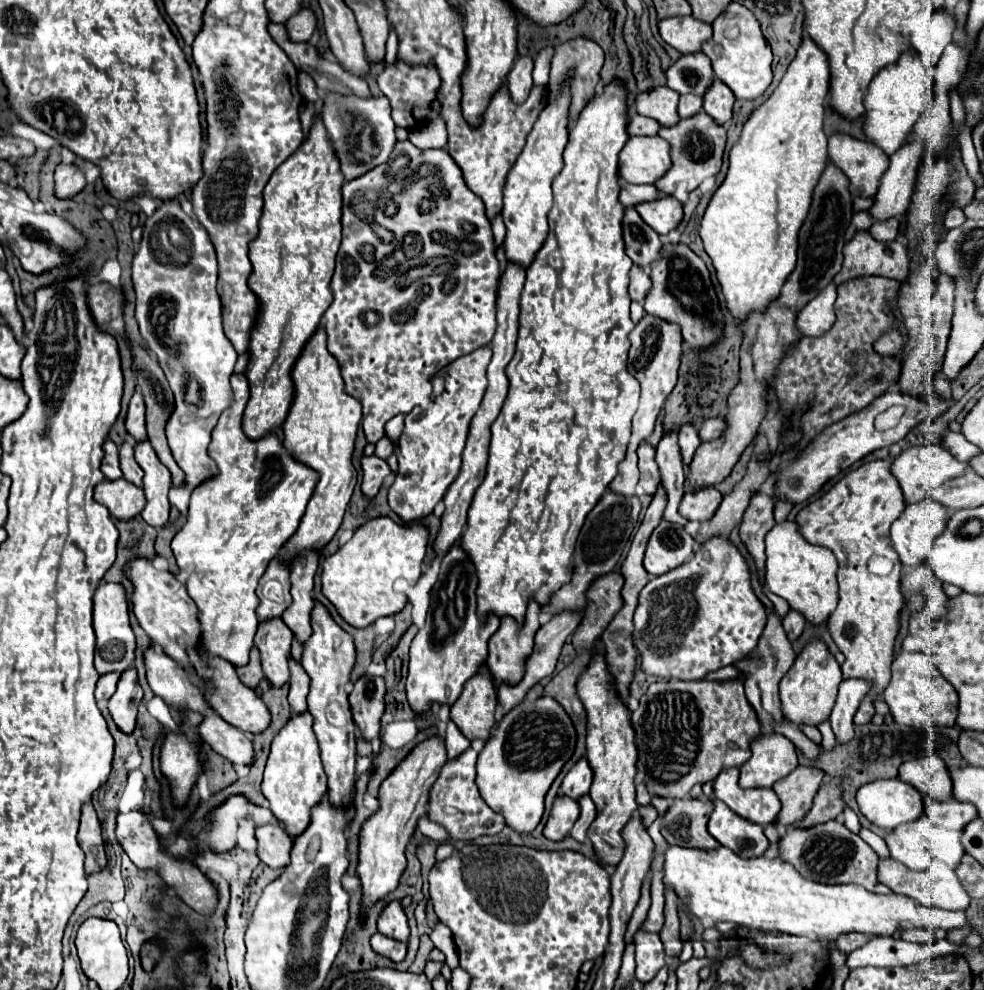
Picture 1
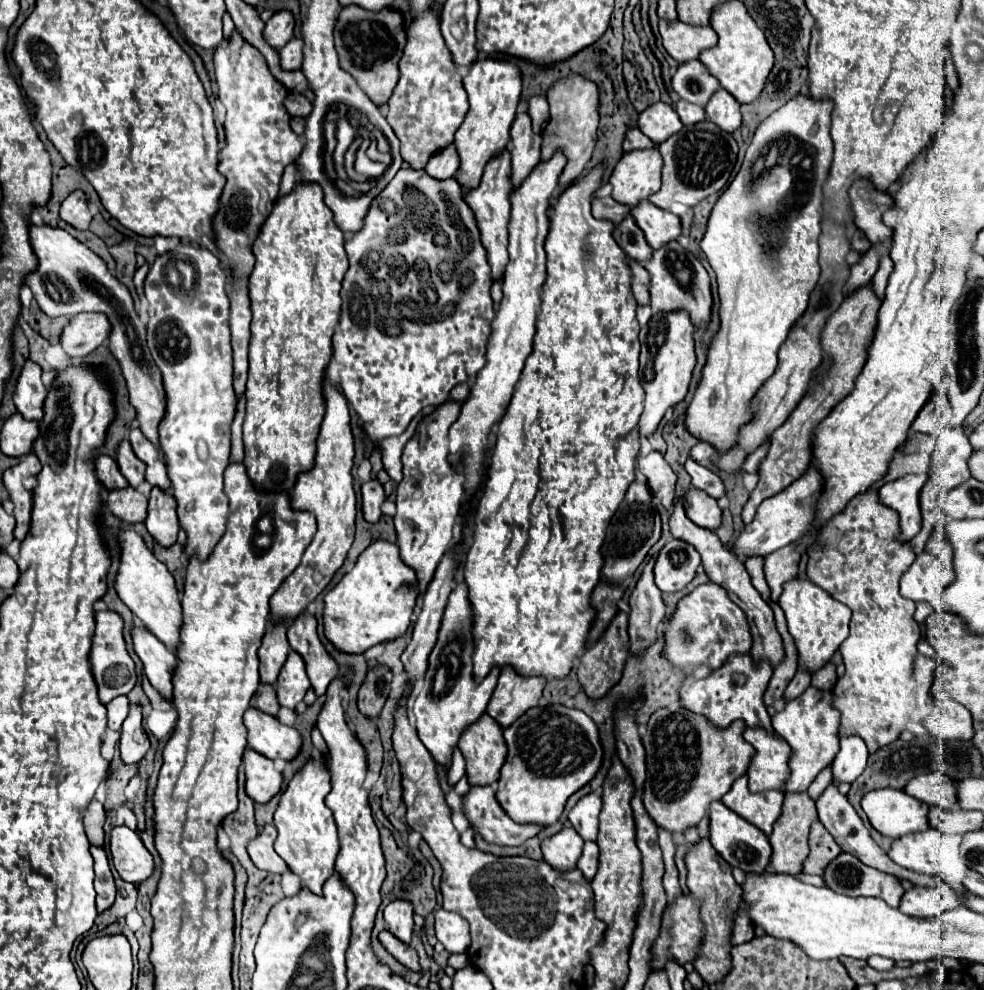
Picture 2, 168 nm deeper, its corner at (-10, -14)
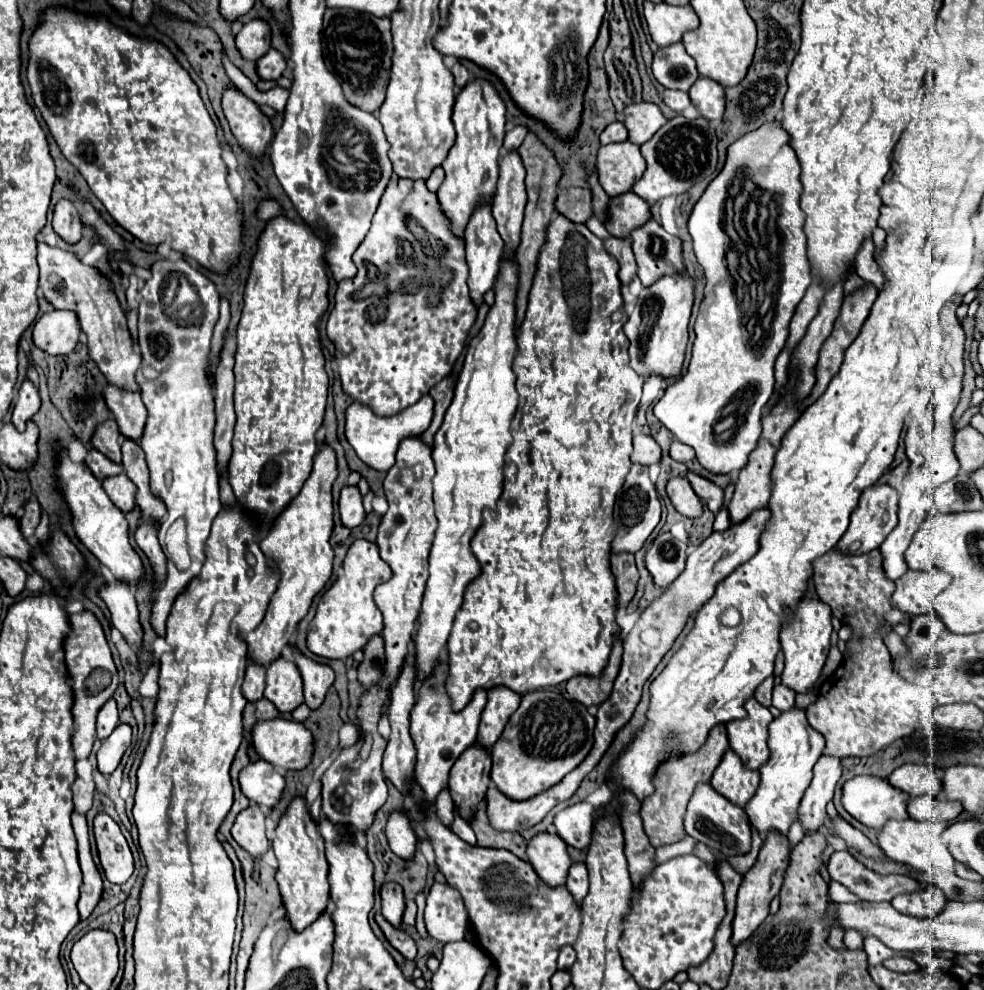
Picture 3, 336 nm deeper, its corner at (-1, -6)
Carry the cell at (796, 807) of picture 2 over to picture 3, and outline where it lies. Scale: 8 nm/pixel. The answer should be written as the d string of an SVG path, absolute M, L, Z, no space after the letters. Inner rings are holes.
M771 832L759 852L755 866L745 874L739 887L737 908L735 908L735 918L733 918L733 936L731 936L733 946L741 944L741 940L747 940L761 926L761 922L769 916L769 904L779 894L779 890L783 886L783 872L789 866L789 854L791 852L789 852L787 838L779 836L777 832Z

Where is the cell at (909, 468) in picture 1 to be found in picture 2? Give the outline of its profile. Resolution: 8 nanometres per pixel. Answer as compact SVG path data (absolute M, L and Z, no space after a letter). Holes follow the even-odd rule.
M906 474L880 488L880 500L900 514L902 540L912 540L920 532L920 490L928 482L928 474Z

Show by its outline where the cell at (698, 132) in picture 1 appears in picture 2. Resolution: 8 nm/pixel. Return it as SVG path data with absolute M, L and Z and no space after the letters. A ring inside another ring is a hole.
M704 120L692 126L684 126L678 134L664 140L658 150L664 158L662 168L662 188L650 196L650 202L662 210L670 210L674 202L684 206L694 206L698 200L722 192L728 186L732 168L738 156L738 144L732 134L724 132L716 124Z

